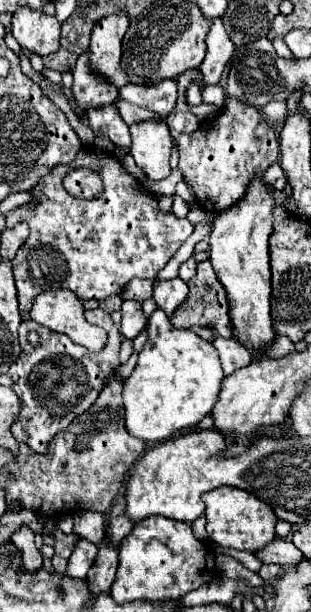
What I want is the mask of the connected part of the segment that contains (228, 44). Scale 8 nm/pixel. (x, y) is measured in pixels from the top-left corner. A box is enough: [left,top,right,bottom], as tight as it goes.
[198,17,236,85]

